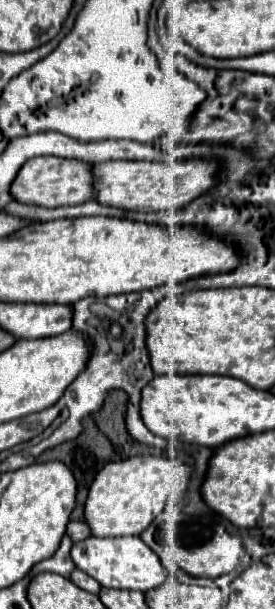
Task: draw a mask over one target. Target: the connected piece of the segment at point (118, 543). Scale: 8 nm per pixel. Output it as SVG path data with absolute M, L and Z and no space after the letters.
M123 536L123 538L95 538L75 542L71 546L71 560L79 570L95 578L105 588L121 588L121 590L139 590L147 592L165 582L165 568L159 556L143 544L139 536Z

